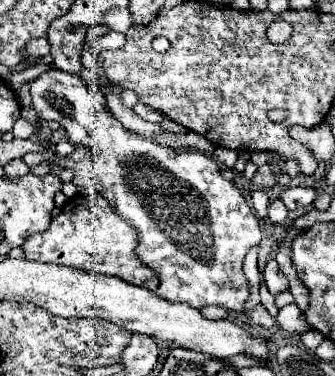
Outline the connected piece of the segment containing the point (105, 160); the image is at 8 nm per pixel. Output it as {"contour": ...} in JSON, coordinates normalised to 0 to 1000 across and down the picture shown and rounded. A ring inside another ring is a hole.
{"contour":[[[146,176],[146,186],[104,207],[87,229],[99,287],[122,314],[176,324],[176,335],[200,351],[206,378],[248,383],[260,399],[290,399],[284,410],[301,399],[301,436],[272,441],[290,505],[313,532],[325,532],[325,548],[409,612],[409,681],[439,707],[469,718],[481,745],[469,782],[504,803],[558,803],[576,819],[648,809],[678,824],[731,830],[725,809],[743,787],[743,750],[725,729],[725,686],[749,654],[773,649],[779,606],[713,500],[660,468],[642,426],[588,399],[528,404],[379,346],[319,287],[313,250],[272,239],[230,197],[170,181],[158,186],[158,176]]]}

